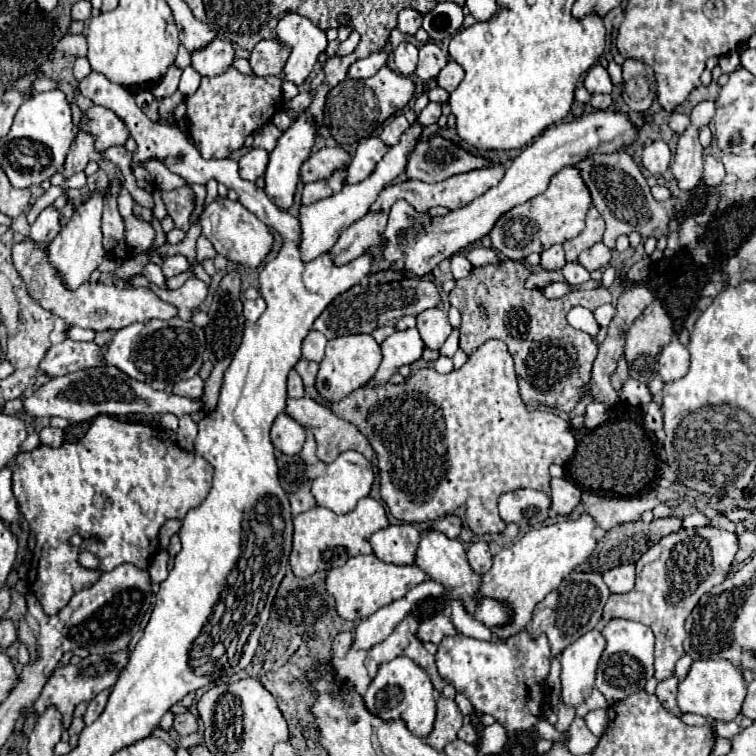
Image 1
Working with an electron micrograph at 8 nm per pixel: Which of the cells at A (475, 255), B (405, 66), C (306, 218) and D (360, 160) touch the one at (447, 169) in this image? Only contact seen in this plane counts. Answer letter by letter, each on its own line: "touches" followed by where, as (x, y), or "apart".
A: apart
B: apart
C: touches (408, 158)
D: apart

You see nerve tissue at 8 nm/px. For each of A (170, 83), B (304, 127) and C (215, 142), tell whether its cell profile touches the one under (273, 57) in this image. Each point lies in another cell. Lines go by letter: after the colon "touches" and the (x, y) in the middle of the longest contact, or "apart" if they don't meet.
A: apart
B: apart
C: touches (267, 75)

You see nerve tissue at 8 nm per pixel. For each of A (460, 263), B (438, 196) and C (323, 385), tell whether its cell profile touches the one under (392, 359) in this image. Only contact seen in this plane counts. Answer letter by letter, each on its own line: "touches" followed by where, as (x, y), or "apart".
A: apart
B: apart
C: touches (377, 369)

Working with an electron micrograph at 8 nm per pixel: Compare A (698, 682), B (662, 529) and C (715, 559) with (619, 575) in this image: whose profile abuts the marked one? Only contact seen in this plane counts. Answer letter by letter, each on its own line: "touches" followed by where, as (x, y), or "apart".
A: apart
B: touches (618, 565)
C: touches (634, 583)

